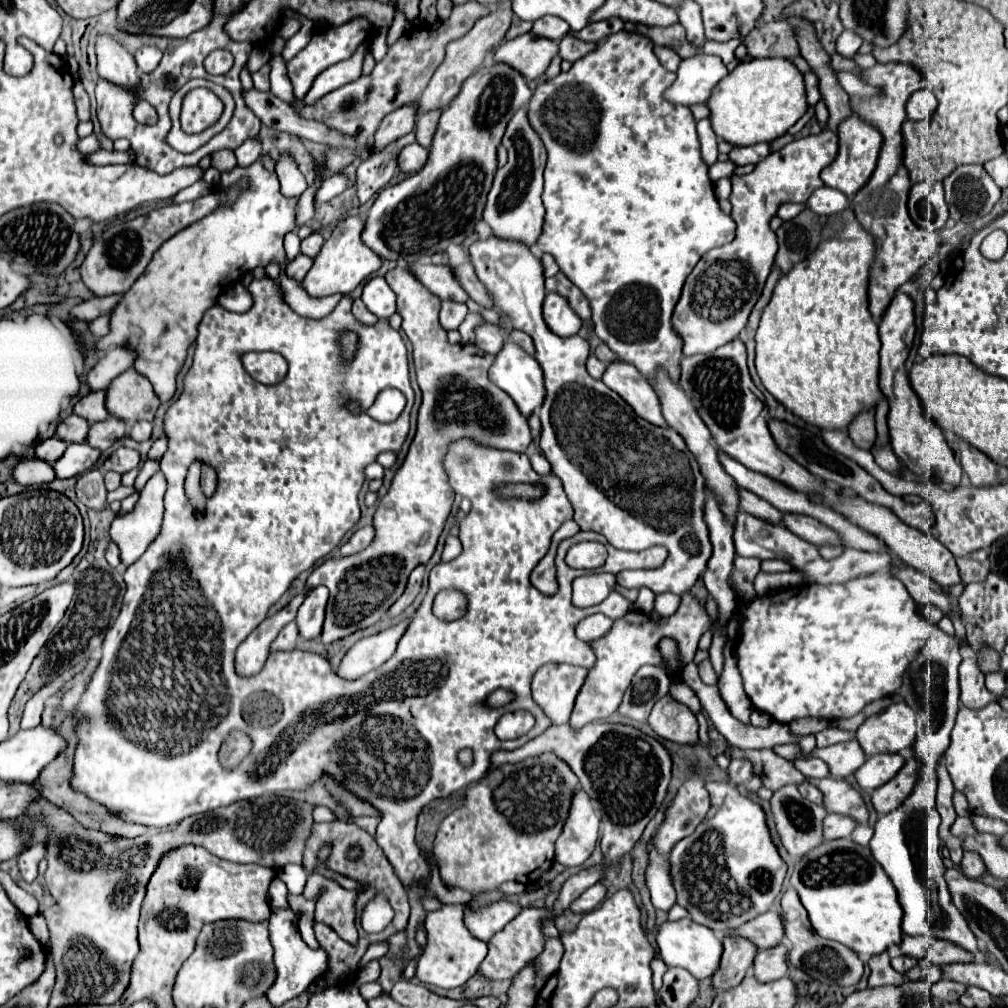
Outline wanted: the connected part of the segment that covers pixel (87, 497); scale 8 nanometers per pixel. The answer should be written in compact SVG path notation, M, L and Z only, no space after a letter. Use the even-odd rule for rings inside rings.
M98 468L84 472L76 482L78 500L92 510L102 510L106 506L106 494L104 472L100 472Z

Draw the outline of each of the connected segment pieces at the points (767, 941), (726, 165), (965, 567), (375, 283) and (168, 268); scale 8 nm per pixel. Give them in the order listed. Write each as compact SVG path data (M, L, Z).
M770 910L770 912L756 916L748 924L742 924L740 928L726 930L724 936L742 936L750 940L758 950L764 950L764 948L772 948L782 942L784 926L782 926L782 918L778 916L778 912Z
M726 160L726 162L716 162L710 166L710 178L716 182L720 178L726 178L726 176L732 176L732 172L736 170L736 164Z
M968 556L964 558L958 558L956 560L958 568L960 568L960 578L962 578L962 584L970 584L970 582L982 582L986 576L988 576L988 566L984 566L982 562L978 560L972 560Z
M376 276L370 282L366 282L362 300L366 308L378 318L388 320L396 312L396 294L392 292L392 288L386 284L382 276Z
M256 160L248 168L234 168L222 174L220 190L236 184L240 176L250 178L250 188L236 200L232 208L218 208L196 224L184 228L180 234L166 240L160 250L156 250L146 272L134 282L134 286L122 294L122 300L110 314L110 332L96 340L94 348L106 352L108 348L126 346L136 352L134 370L146 376L154 392L162 402L170 400L176 392L176 374L186 360L188 346L196 340L196 328L208 308L218 300L218 294L236 284L246 272L256 266L266 266L270 260L282 264L280 284L288 306L306 318L324 318L328 316L342 296L326 296L324 300L312 300L302 288L300 282L288 280L284 276L286 254L284 254L284 234L296 230L296 202L284 200L280 196L280 184L276 174L262 168L262 162Z

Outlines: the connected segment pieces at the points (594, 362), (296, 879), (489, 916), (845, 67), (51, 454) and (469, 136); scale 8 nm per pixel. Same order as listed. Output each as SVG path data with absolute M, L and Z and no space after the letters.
M592 354L592 356L588 358L588 362L586 362L586 368L588 368L588 374L590 374L592 378L602 378L606 364L602 364L602 362Z
M288 864L282 870L278 870L278 878L288 886L288 892L290 894L302 894L308 874L306 874L306 870L302 866Z
M496 902L480 912L468 910L468 930L472 936L488 942L496 932L500 932L500 928L504 928L504 924L508 924L508 920L512 920L512 916L516 916L518 910L520 906L510 902Z
M837 53L831 56L831 68L836 72L847 71L855 75L860 73L860 68L854 64L853 60L844 58Z
M52 436L52 438L36 444L34 454L36 454L36 458L40 458L40 460L54 462L54 460L60 458L60 454L64 454L64 448L66 448L66 444L64 444L62 440L56 440L56 436Z
M494 62L490 68L482 66L474 76L470 76L462 84L458 96L440 116L426 166L404 182L384 188L378 194L364 220L364 230L360 234L364 244L382 260L396 262L416 262L422 256L432 256L434 252L446 250L450 244L462 244L462 240L472 232L474 224L482 218L484 200L492 188L492 178L496 172L496 148L502 140L504 128L508 120L516 114L516 110L528 104L530 96L532 90L528 88L526 78L520 76L520 72L508 64Z

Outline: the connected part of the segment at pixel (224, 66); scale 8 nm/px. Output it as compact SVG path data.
M214 50L204 60L204 70L208 74L226 74L234 64L234 58L228 50Z

